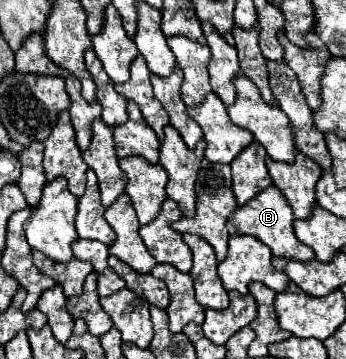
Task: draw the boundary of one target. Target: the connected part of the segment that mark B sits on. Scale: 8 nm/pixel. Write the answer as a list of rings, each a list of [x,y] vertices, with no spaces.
[[[270,184],[266,190],[262,190],[258,196],[254,196],[250,202],[246,202],[246,206],[238,206],[226,220],[226,228],[230,234],[250,234],[256,236],[258,240],[262,240],[274,256],[286,256],[286,258],[294,258],[294,260],[312,260],[314,258],[314,250],[308,248],[306,244],[302,244],[292,228],[292,210],[286,202],[286,198],[282,196],[282,192]]]

